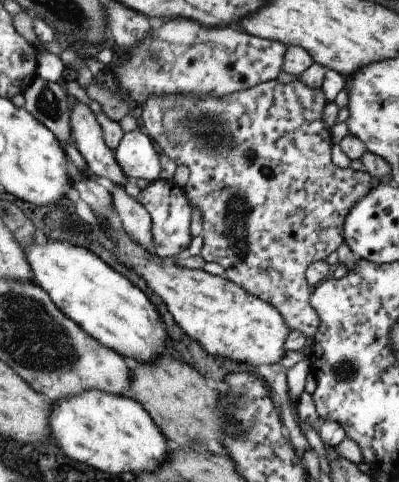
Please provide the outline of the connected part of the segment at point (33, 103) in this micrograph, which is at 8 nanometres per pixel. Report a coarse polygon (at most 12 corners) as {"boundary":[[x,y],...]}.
{"boundary":[[37,76],[23,94],[25,109],[58,142],[73,144],[73,104],[65,84]]}

